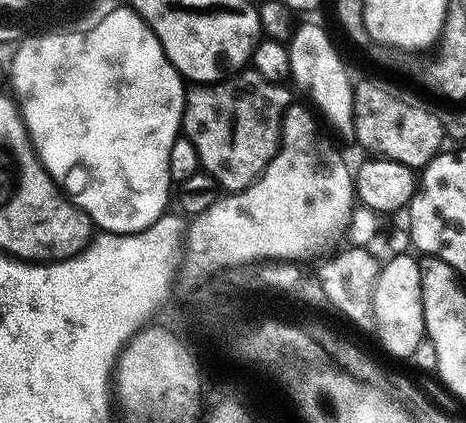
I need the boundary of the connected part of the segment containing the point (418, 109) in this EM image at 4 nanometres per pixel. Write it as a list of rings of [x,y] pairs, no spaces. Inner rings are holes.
[[[360,79],[354,81],[354,135],[353,140],[359,141],[364,148],[367,149],[367,154],[377,155],[379,157],[386,157],[389,161],[395,161],[396,163],[404,163],[410,169],[415,171],[421,170],[425,165],[443,148],[442,145],[442,121],[429,109],[426,105],[421,105],[418,101],[409,101],[402,93],[397,93],[390,85],[385,85],[382,81],[360,81]]]

